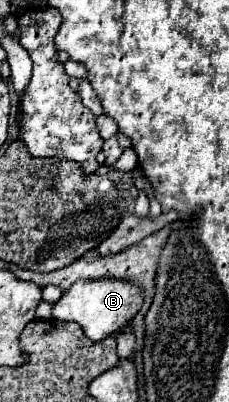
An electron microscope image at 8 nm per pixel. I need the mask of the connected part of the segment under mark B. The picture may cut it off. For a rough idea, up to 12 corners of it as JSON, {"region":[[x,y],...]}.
{"region":[[124,280],[76,282],[52,306],[98,342],[142,306]]}

